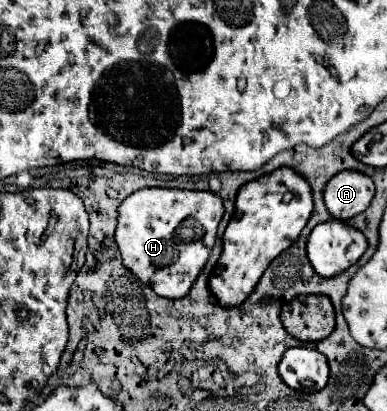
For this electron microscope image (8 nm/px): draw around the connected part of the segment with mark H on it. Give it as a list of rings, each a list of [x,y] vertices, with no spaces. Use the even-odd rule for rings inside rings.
[[[141,188],[127,196],[117,212],[115,244],[119,246],[123,266],[151,286],[157,296],[187,296],[215,244],[217,226],[223,218],[221,198],[203,190]]]

